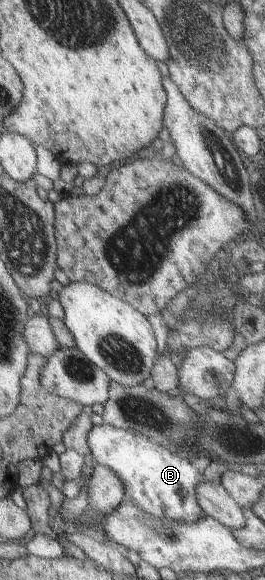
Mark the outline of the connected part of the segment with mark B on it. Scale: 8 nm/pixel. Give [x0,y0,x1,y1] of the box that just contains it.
[88,423,207,522]

